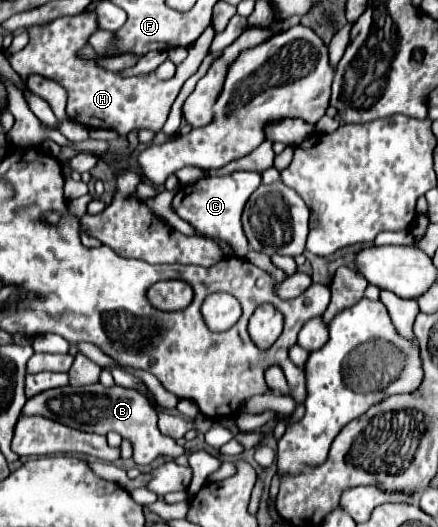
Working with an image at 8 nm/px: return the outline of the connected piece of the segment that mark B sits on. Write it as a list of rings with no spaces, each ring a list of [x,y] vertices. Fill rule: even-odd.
[[[101,382],[73,388],[73,386],[63,386],[63,388],[53,388],[45,390],[23,406],[23,414],[39,414],[45,418],[53,418],[55,422],[61,422],[65,426],[71,426],[81,432],[93,432],[107,436],[109,432],[121,434],[121,438],[129,440],[133,446],[133,460],[139,466],[151,464],[157,456],[169,456],[177,458],[183,454],[183,448],[177,446],[173,438],[165,438],[159,428],[157,428],[157,412],[151,408],[149,400],[133,390],[133,388],[123,388],[123,386],[103,386]]]

